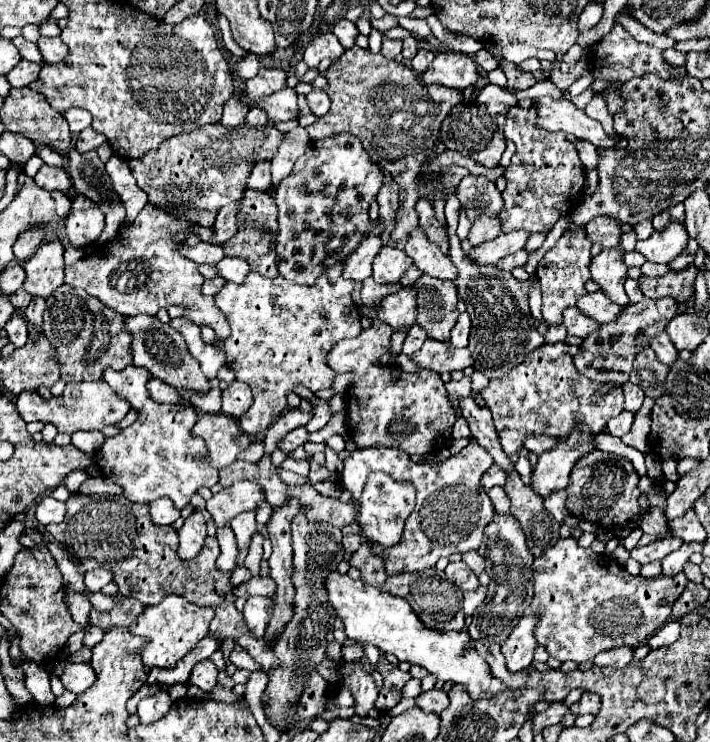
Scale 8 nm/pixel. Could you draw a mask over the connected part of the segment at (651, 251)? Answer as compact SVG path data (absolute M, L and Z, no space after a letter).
M669 221L663 231L655 231L649 239L637 241L635 249L651 263L671 263L679 257L689 243L689 235L683 221Z

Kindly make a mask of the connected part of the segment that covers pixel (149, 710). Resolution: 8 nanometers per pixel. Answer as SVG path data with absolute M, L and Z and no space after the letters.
M159 691L157 695L153 697L147 697L139 703L139 719L143 725L149 725L149 723L155 723L159 717L167 715L167 711L171 709L171 697L167 695L167 691Z

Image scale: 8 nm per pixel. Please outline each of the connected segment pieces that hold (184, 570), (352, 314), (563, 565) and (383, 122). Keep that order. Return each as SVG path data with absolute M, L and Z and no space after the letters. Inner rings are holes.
M73 493L67 499L67 515L63 523L47 525L47 533L71 555L81 573L93 569L107 569L113 573L113 581L125 597L139 599L143 605L157 605L165 595L175 593L187 597L195 605L215 609L210 634L217 641L233 639L249 649L251 655L259 655L265 649L265 641L251 637L243 625L243 615L235 609L235 595L231 587L231 573L215 569L219 555L216 539L207 537L204 547L195 559L183 561L177 555L177 529L173 525L155 525L147 503L127 501L123 495L81 495ZM207 544L213 544L208 547Z
M335 263L313 287L295 285L285 281L283 277L267 279L259 273L249 273L247 281L243 285L237 283L225 283L223 289L215 295L215 305L221 309L221 313L227 317L227 323L231 327L231 335L227 339L215 339L215 347L219 347L225 353L227 367L235 371L237 381L247 383L253 389L253 405L239 417L239 425L247 435L263 433L277 417L287 409L287 395L295 391L295 387L303 385L311 391L331 389L333 379L337 373L329 369L325 357L329 355L331 347L347 337L357 337L361 333L361 313L359 307L355 307L351 293L355 289L361 289L359 281L345 279L341 275L343 263Z
M573 537L559 539L533 561L533 579L535 597L529 609L543 609L535 639L551 657L575 663L593 661L597 653L607 649L643 645L667 623L675 599L687 585L683 573L655 579L631 575L615 559L579 547Z
M353 47L345 51L337 63L327 69L327 95L331 99L331 109L325 117L317 119L307 127L311 141L351 133L355 135L371 159L393 175L393 181L401 187L401 205L397 211L397 225L391 231L391 247L403 249L407 243L407 233L419 223L415 203L419 199L421 171L431 153L435 151L439 129L447 113L461 101L461 91L427 87L419 81L419 75L407 65L401 65L383 55L373 55L367 49Z

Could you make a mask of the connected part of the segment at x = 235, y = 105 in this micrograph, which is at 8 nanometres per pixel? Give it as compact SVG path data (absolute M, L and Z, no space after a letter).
M231 97L225 107L223 107L223 119L221 123L223 125L229 125L229 127L235 127L235 125L243 125L245 123L245 117L247 117L247 111L249 107L245 103L241 103L237 97Z

